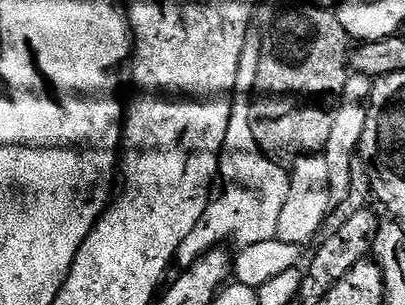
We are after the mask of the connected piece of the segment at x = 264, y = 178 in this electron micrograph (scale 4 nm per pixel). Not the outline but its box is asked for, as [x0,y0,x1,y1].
[175,98,290,269]

